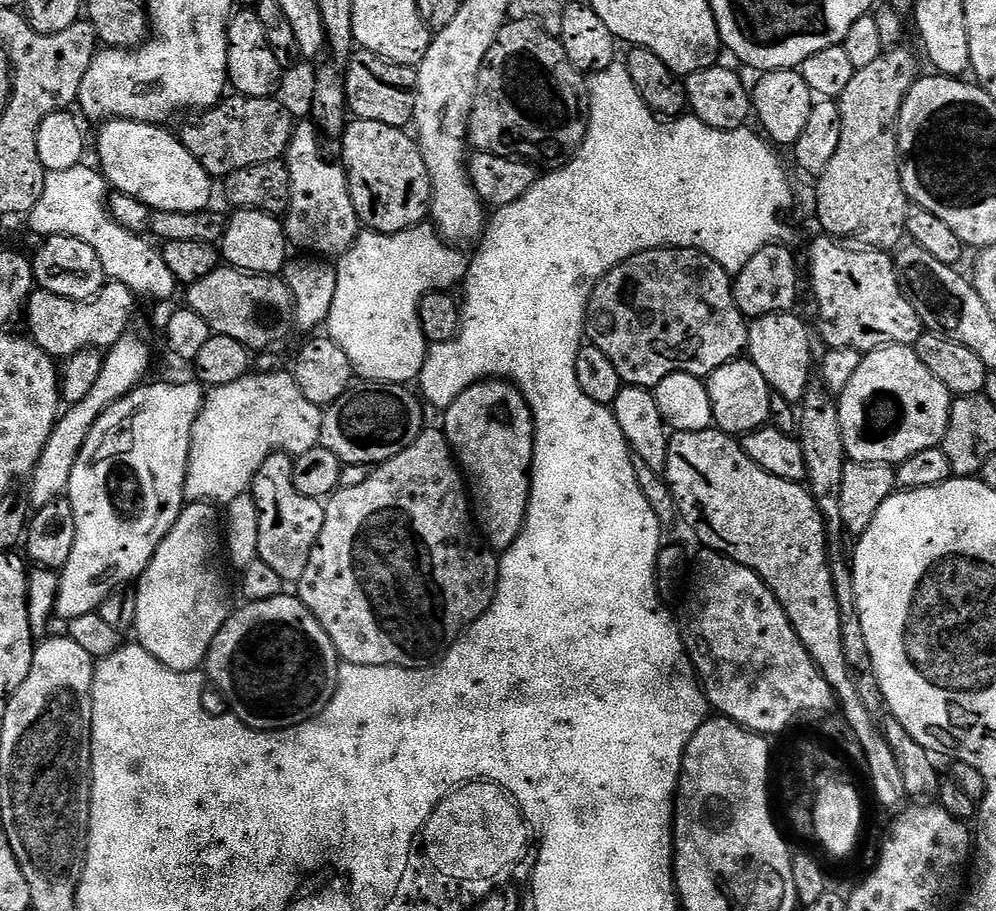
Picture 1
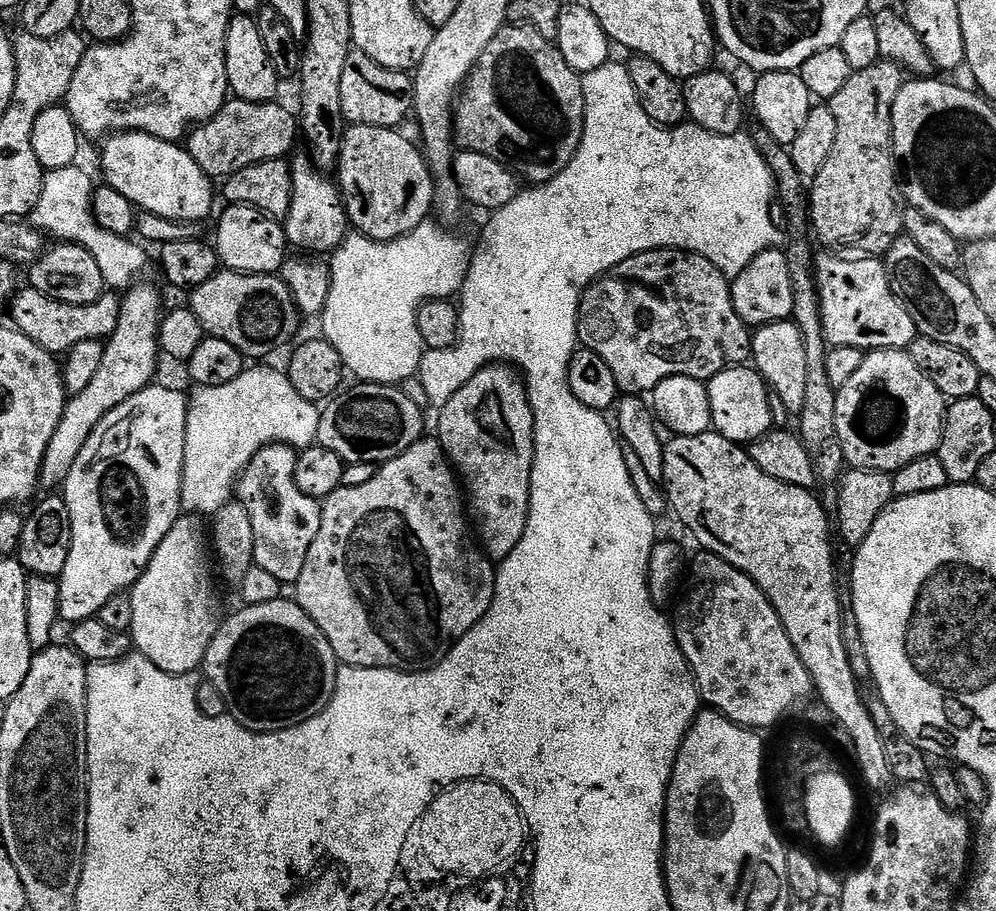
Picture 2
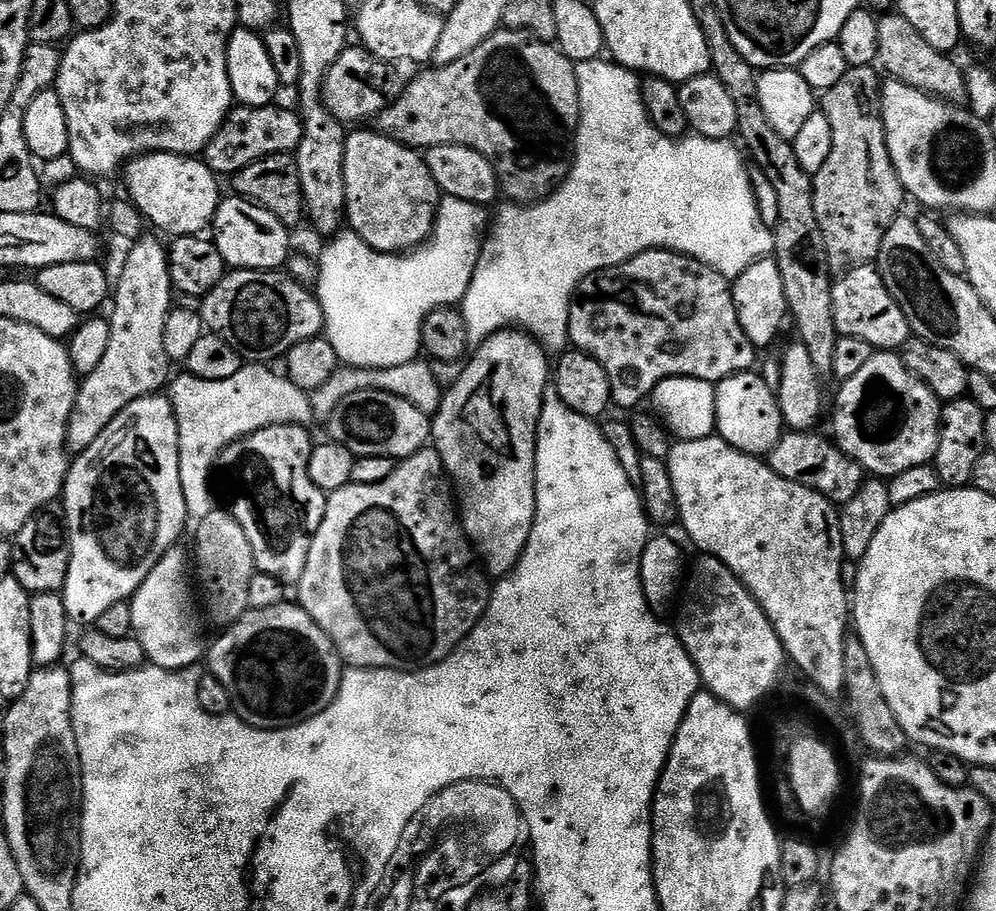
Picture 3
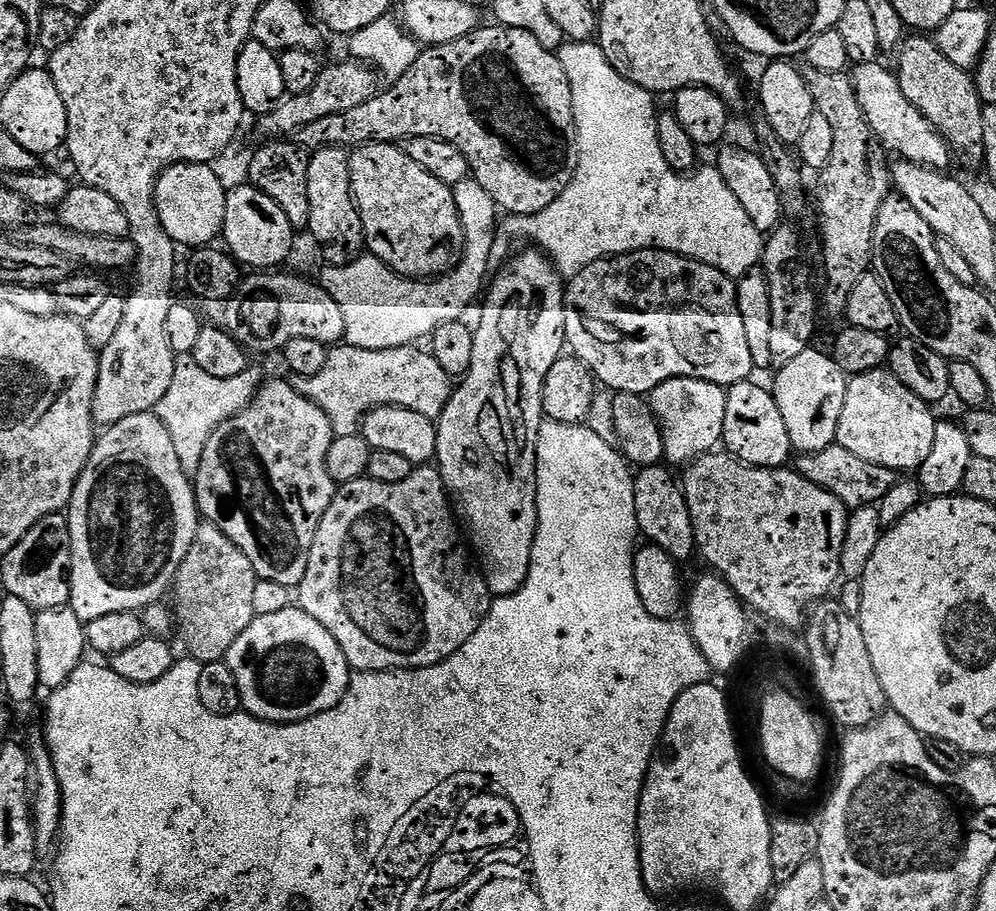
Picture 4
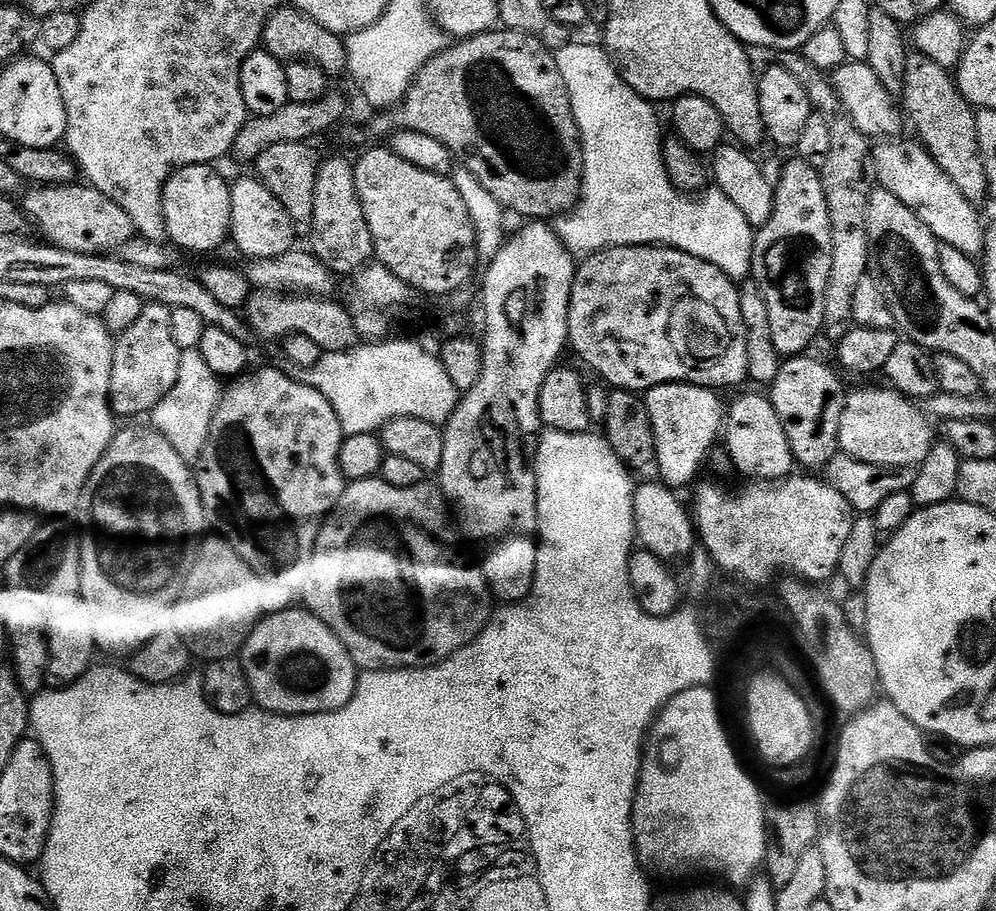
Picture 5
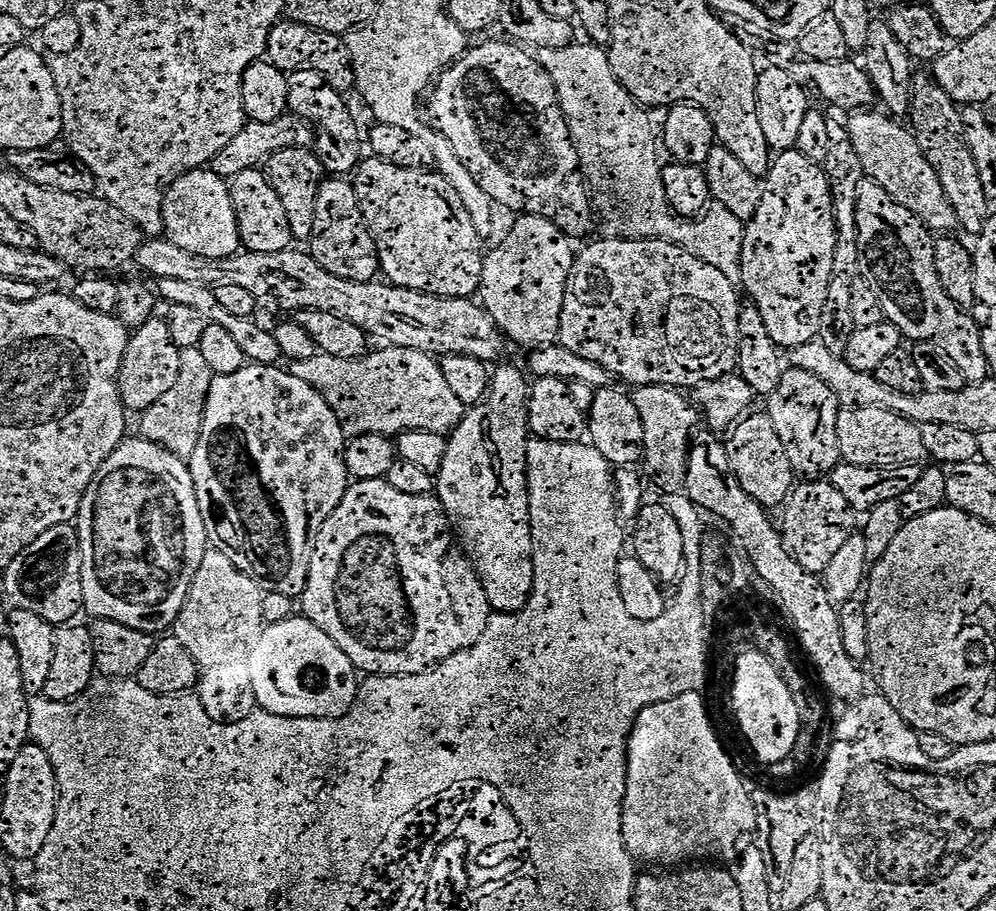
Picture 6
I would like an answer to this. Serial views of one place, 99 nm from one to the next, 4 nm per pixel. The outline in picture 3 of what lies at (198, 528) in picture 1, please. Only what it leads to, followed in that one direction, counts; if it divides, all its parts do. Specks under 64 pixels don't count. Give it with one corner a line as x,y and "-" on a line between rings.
180,550
168,552
161,558
132,596
130,603
134,614
132,627
134,638
142,646
145,657
155,667
168,668
171,672
177,672
180,668
190,668
201,663
206,652
206,640
204,644
203,638
200,637
200,624
196,621
196,604
192,601
191,590
188,589
188,576
184,573
184,556

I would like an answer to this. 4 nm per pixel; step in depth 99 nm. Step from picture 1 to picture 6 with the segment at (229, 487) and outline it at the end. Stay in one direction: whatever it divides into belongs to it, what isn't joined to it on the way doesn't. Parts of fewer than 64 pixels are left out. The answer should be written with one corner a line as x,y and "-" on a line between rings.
186,348
180,354
180,373
178,382
167,394
162,394
154,406
150,406
139,417
139,435
159,448
165,448
170,454
187,462
194,454
194,446
198,446
200,427
204,417
204,403
212,385
213,374
210,366
206,366
206,358
202,358
199,348

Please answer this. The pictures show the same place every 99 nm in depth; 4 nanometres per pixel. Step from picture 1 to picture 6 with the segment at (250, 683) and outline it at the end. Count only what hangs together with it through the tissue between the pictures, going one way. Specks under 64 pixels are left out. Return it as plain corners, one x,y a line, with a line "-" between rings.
293,614
287,620
261,627
252,641
246,663
250,670
250,682
254,682
257,705
275,716
337,720
347,714
356,701
357,669
353,668
348,655
303,614

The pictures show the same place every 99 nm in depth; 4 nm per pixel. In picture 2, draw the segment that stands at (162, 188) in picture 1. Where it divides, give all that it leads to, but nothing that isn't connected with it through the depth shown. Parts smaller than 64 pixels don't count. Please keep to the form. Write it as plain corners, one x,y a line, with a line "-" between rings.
131,130
113,135
108,142
104,148
107,187
118,190
139,211
158,214
178,224
200,224
211,214
213,181
194,162
187,147

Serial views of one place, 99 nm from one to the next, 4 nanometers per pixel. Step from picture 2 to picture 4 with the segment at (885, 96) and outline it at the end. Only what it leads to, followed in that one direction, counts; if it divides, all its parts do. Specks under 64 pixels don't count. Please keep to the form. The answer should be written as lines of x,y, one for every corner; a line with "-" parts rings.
847,71
819,74
818,80
824,83
824,100
815,82
808,86
810,98
816,101
816,111
826,114
830,126
834,126
834,154
830,154
830,162
818,176
820,232
824,235
822,312
832,320
843,321
854,286
858,286
863,276
869,275
872,267
874,226
878,210
890,194
890,160
866,122
862,106
858,106
858,94
851,75

